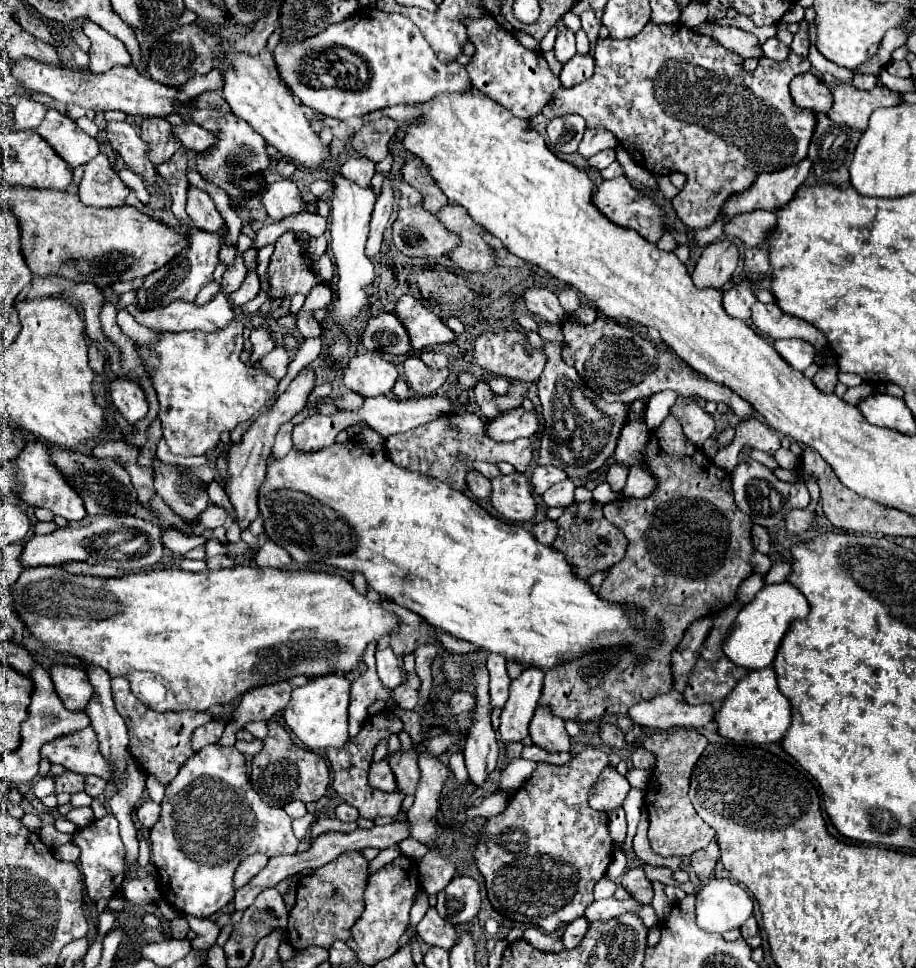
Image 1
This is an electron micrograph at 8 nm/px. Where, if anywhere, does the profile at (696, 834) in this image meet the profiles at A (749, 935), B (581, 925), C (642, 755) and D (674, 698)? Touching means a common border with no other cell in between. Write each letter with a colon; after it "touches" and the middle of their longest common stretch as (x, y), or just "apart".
A: apart
B: apart
C: touches (651, 753)
D: touches (679, 728)

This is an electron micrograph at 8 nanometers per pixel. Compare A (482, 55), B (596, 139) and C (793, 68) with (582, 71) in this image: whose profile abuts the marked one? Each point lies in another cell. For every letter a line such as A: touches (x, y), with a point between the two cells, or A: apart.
A: touches (560, 81)
B: apart
C: touches (586, 79)

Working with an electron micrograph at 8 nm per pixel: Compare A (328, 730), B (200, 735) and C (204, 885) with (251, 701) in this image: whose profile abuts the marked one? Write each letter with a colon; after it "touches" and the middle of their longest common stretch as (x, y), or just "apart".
A: touches (291, 695)
B: touches (223, 731)
C: touches (226, 744)

